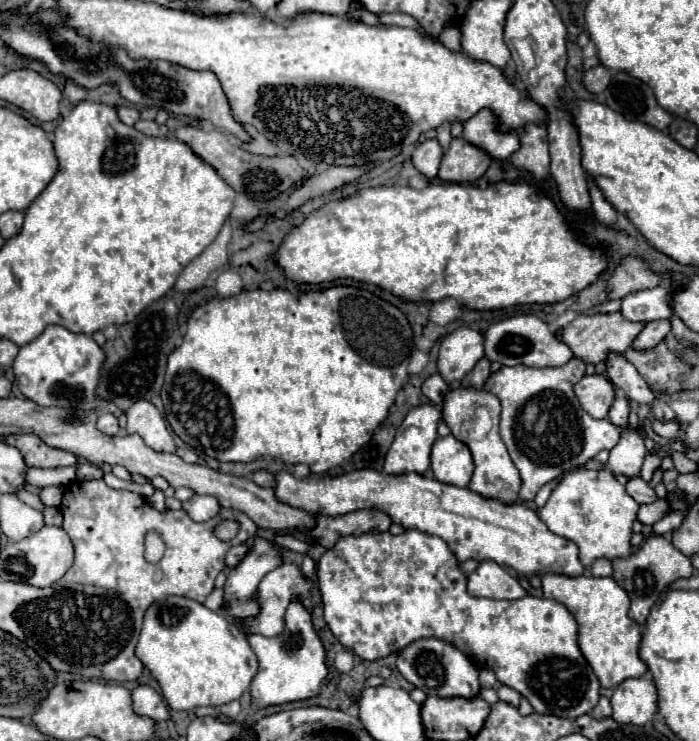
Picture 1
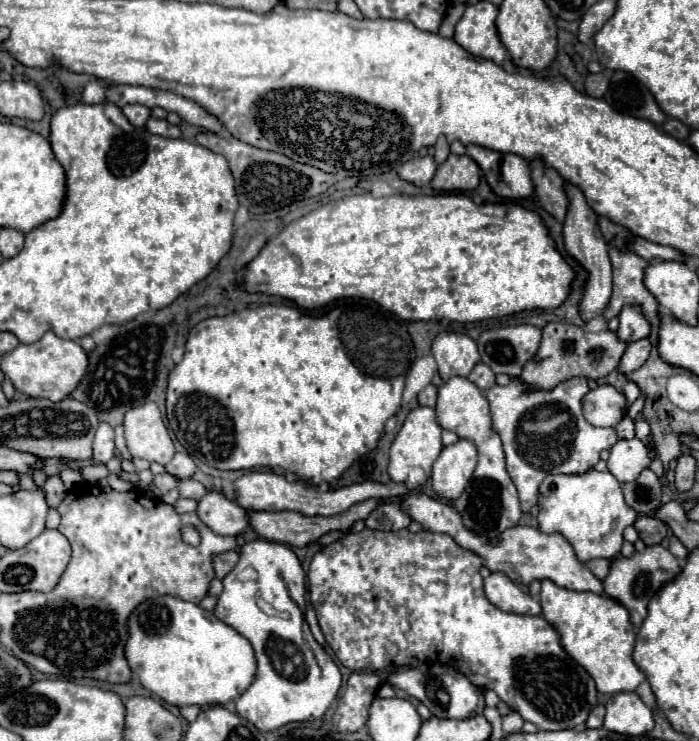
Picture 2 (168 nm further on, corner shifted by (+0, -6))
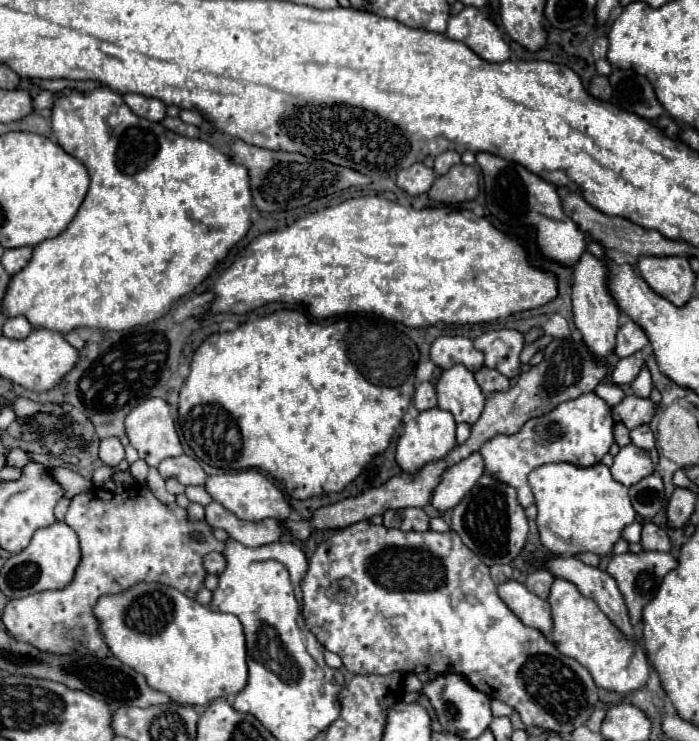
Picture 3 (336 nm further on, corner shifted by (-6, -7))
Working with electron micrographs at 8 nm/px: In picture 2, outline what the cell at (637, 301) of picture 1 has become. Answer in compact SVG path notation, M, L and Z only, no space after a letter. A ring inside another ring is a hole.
M628 304L620 312L620 326L618 326L618 338L624 342L634 342L640 338L646 338L650 334L650 322L646 320L640 306Z

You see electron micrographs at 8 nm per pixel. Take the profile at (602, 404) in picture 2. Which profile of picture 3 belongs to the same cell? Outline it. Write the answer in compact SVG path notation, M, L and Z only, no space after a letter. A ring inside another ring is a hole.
M628 395L620 405L612 409L614 421L624 423L628 429L650 423L654 413L656 413L656 405L650 399L642 399L636 395Z

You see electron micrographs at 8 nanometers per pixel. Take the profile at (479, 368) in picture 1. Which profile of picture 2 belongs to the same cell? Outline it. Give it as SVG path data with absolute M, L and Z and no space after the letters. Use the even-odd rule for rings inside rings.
M482 362L480 364L476 364L474 366L474 370L470 372L470 376L468 376L468 380L470 382L474 382L480 390L488 390L488 388L492 388L494 384L496 384L496 380L494 380L496 376L494 376L494 372L488 368L488 366L484 366Z

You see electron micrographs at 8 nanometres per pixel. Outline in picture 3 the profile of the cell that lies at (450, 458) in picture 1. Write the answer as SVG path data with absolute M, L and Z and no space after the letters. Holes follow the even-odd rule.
M472 453L462 459L442 475L442 483L432 493L432 505L438 511L454 509L462 497L476 485L484 473L484 463L480 453Z

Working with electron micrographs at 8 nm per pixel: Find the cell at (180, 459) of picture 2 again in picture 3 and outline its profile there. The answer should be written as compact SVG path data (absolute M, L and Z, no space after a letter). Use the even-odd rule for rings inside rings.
M178 455L178 457L164 459L160 463L158 471L164 479L174 477L182 485L204 485L204 481L206 481L206 473L198 465L198 461L188 457L188 455Z

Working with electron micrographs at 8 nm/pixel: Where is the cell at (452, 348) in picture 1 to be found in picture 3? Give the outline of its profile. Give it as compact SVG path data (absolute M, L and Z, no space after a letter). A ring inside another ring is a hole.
M438 337L430 347L430 359L440 369L462 363L472 373L476 373L484 365L484 355L474 349L468 337Z

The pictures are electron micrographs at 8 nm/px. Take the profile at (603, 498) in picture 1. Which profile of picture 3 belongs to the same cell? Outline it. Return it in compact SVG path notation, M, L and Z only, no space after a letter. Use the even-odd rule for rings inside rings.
M546 463L530 471L528 483L532 487L538 507L536 525L538 525L540 541L554 555L576 555L582 551L590 551L600 557L608 555L612 553L614 543L620 539L622 529L636 519L636 511L628 497L628 487L618 483L604 463L596 463L592 467L578 467L572 463Z

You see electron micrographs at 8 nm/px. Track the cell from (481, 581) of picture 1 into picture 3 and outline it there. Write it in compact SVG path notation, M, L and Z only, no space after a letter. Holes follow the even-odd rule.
M506 581L498 585L500 599L514 611L514 615L528 627L538 629L542 635L550 635L552 631L552 613L550 603L530 593L518 581Z

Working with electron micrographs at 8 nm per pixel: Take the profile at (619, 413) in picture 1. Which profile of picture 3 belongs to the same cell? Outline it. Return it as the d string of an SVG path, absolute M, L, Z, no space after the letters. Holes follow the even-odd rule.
M642 367L640 375L634 379L632 383L632 391L638 395L638 397L648 397L650 395L650 389L652 389L652 379L650 379L650 371L648 367Z

